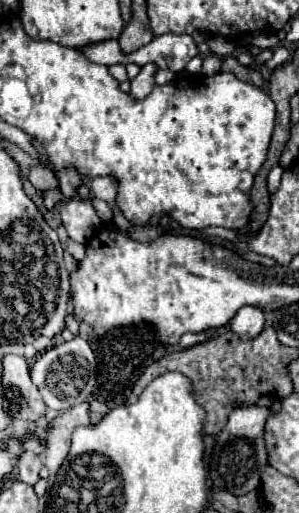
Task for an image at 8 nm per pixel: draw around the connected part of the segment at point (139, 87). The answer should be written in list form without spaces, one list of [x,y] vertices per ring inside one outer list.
[[[146,63],[140,73],[132,79],[132,89],[130,93],[134,95],[134,99],[144,99],[146,95],[150,95],[152,87],[154,87],[154,75],[156,75],[158,67],[154,63]]]

